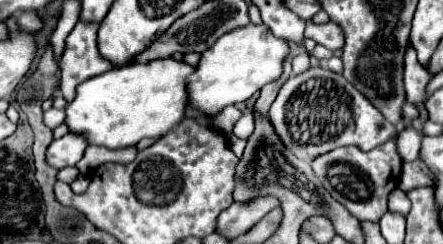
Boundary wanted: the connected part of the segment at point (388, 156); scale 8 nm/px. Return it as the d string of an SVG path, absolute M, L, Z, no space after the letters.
M388 140L380 146L376 146L370 152L362 152L360 148L346 146L336 148L324 156L318 156L310 162L314 174L320 178L324 188L340 200L358 220L362 222L380 222L380 218L386 214L386 202L388 194L396 188L402 168L402 158L396 150L396 142Z

